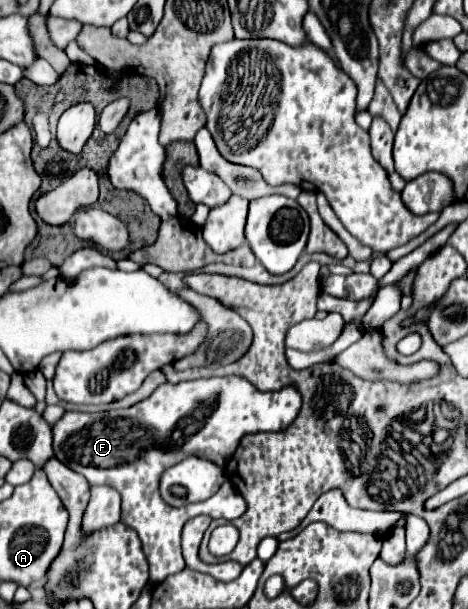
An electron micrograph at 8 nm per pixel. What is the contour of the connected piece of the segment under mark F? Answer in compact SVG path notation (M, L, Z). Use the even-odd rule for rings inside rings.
M238 376L190 380L190 382L180 382L180 384L166 382L166 384L158 386L148 398L144 398L142 402L138 402L130 408L124 408L124 410L108 410L104 414L100 414L100 412L66 412L52 428L52 432L54 432L52 448L54 448L54 456L62 464L66 464L70 470L82 474L90 486L110 484L112 488L116 488L120 492L120 496L122 496L120 522L124 522L126 526L130 526L138 532L138 536L142 540L144 556L150 564L150 580L154 584L158 584L166 576L180 572L186 566L184 558L182 558L182 548L180 548L180 534L188 520L200 516L200 514L210 516L210 518L234 520L247 508L244 498L230 482L225 482L218 492L208 498L206 502L172 508L160 498L162 472L178 462L186 460L188 456L206 458L218 466L224 466L244 434L286 430L290 426L290 422L296 420L300 408L302 408L302 396L300 396L298 388L294 388L294 384L288 384L286 388L280 388L278 392L260 392L246 378L238 378ZM134 446L138 450L136 456L132 454Z

